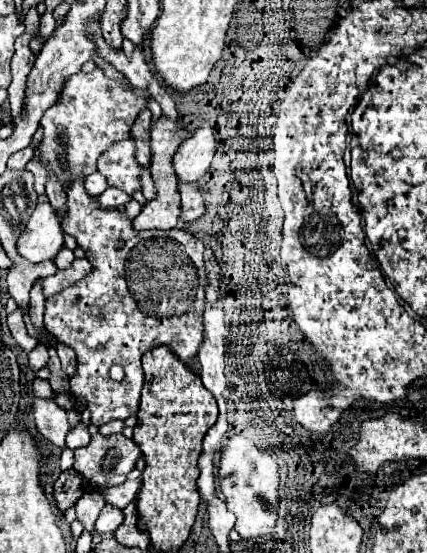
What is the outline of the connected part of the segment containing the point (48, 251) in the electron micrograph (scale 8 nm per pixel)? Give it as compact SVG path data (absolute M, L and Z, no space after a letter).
M38 204L16 240L16 250L30 262L52 260L62 248L64 234L50 204Z

